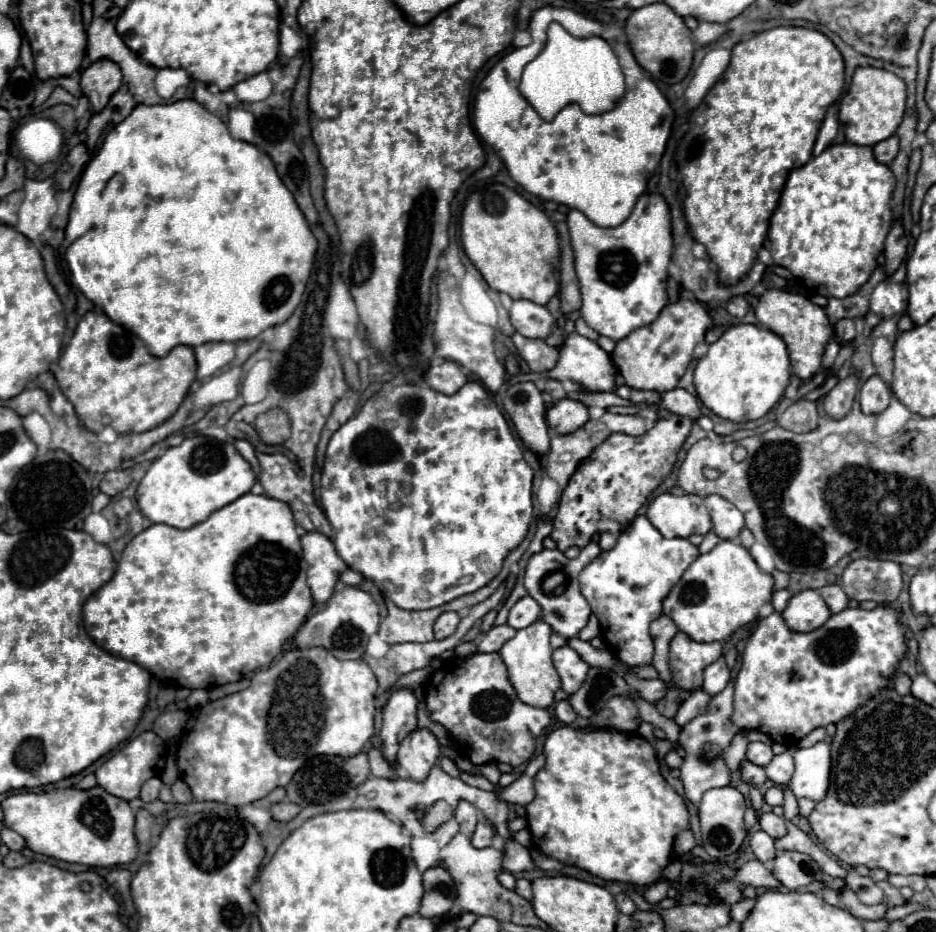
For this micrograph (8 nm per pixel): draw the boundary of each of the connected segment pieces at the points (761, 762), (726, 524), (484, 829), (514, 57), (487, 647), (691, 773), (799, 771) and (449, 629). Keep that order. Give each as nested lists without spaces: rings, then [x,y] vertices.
[[[751,742],[747,746],[747,760],[757,764],[757,766],[767,766],[773,758],[773,750],[769,744],[763,744],[763,742]]]
[[[717,494],[705,496],[705,506],[713,522],[713,532],[723,540],[733,540],[745,526],[743,514],[725,498]]]
[[[479,822],[471,842],[473,842],[475,848],[487,848],[487,846],[491,846],[493,834],[495,834],[495,826],[491,822]]]
[[[543,6],[535,10],[527,28],[531,30],[533,42],[503,56],[481,82],[475,96],[473,124],[477,134],[503,158],[511,178],[529,194],[579,208],[599,226],[615,226],[631,214],[635,200],[645,192],[647,180],[657,170],[667,148],[675,116],[655,82],[647,80],[647,72],[637,64],[629,44],[619,42],[613,44],[613,50],[625,74],[627,94],[615,102],[615,108],[599,116],[587,116],[579,104],[569,104],[555,120],[543,120],[521,96],[517,86],[523,68],[541,52],[547,26],[553,20],[573,36],[599,36],[605,30],[601,22],[573,8]]]
[[[503,624],[503,626],[493,626],[489,632],[483,634],[483,638],[479,640],[479,650],[481,652],[499,652],[501,646],[511,640],[515,636],[515,628]]]
[[[729,682],[729,686],[723,692],[719,692],[717,696],[711,698],[705,712],[697,714],[691,722],[687,722],[681,728],[679,746],[685,750],[685,758],[683,758],[679,772],[681,772],[685,796],[695,806],[699,806],[701,796],[707,790],[725,788],[731,782],[731,772],[729,772],[725,758],[723,758],[725,748],[729,748],[735,734],[739,734],[739,728],[731,722],[731,714],[733,714],[733,682]]]
[[[823,740],[809,748],[801,748],[795,754],[795,774],[789,782],[789,788],[797,798],[819,802],[829,788],[829,770],[829,742]]]
[[[443,612],[443,614],[437,618],[437,622],[435,622],[435,638],[437,638],[437,640],[443,640],[443,638],[451,636],[451,634],[455,632],[459,620],[461,620],[461,618],[457,616],[457,612]]]

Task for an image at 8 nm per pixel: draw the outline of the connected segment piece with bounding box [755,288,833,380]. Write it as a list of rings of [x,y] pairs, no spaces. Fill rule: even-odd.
[[[769,288],[761,294],[761,298],[755,306],[755,316],[763,328],[775,332],[787,344],[789,358],[791,358],[791,370],[795,376],[807,380],[821,368],[823,348],[833,332],[829,326],[827,314],[821,306],[815,306],[809,298],[805,298],[801,294]]]

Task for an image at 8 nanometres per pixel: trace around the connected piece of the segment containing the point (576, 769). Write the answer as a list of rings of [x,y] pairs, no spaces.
[[[563,726],[563,728],[553,730],[549,734],[547,742],[545,742],[545,748],[543,748],[545,766],[535,776],[537,796],[525,808],[527,810],[527,820],[529,820],[529,832],[533,834],[533,840],[537,842],[541,852],[555,858],[555,860],[561,860],[565,864],[579,866],[579,868],[583,868],[583,870],[587,870],[593,876],[599,876],[603,880],[617,880],[617,882],[627,882],[627,884],[635,884],[635,886],[645,886],[645,884],[651,884],[653,880],[657,880],[661,876],[661,868],[665,868],[673,858],[673,838],[675,838],[675,834],[689,828],[689,810],[687,810],[683,798],[675,792],[675,788],[671,788],[667,784],[667,780],[661,776],[659,764],[657,764],[657,754],[653,756],[653,752],[655,752],[653,746],[643,736],[639,736],[637,732],[617,732],[617,730],[579,732],[571,726]]]

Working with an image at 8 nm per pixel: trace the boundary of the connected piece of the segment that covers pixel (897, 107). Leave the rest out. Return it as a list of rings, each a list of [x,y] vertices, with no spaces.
[[[869,66],[857,68],[849,92],[843,96],[839,106],[839,122],[845,128],[847,142],[857,146],[875,146],[893,136],[905,114],[905,96],[905,82],[897,74]]]

